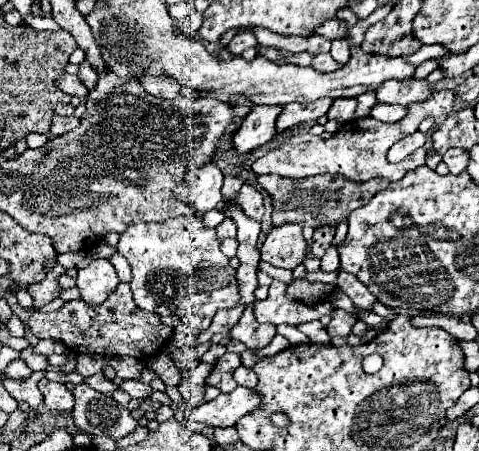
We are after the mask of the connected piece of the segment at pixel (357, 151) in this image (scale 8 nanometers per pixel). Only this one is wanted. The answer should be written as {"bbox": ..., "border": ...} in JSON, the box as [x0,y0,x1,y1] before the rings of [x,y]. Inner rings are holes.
{"bbox":[252,89,454,183],"border":[[[442,89],[442,91],[434,91],[426,101],[418,101],[418,103],[410,103],[408,105],[408,115],[396,123],[382,123],[376,121],[372,117],[360,117],[360,119],[352,119],[348,123],[344,123],[344,127],[334,133],[328,141],[310,133],[302,133],[302,135],[294,135],[288,141],[284,141],[280,147],[268,151],[266,155],[262,155],[260,159],[254,161],[252,171],[256,175],[268,175],[268,173],[276,173],[280,177],[288,177],[288,179],[304,179],[304,177],[314,177],[314,175],[344,175],[346,179],[352,181],[370,181],[370,179],[386,179],[390,183],[398,181],[400,177],[404,177],[406,171],[412,171],[420,165],[424,165],[424,157],[426,157],[426,149],[416,149],[410,157],[406,157],[404,161],[392,165],[386,159],[388,149],[404,139],[406,135],[412,135],[414,131],[418,131],[418,125],[426,119],[426,117],[442,117],[454,111],[454,91]]]}

